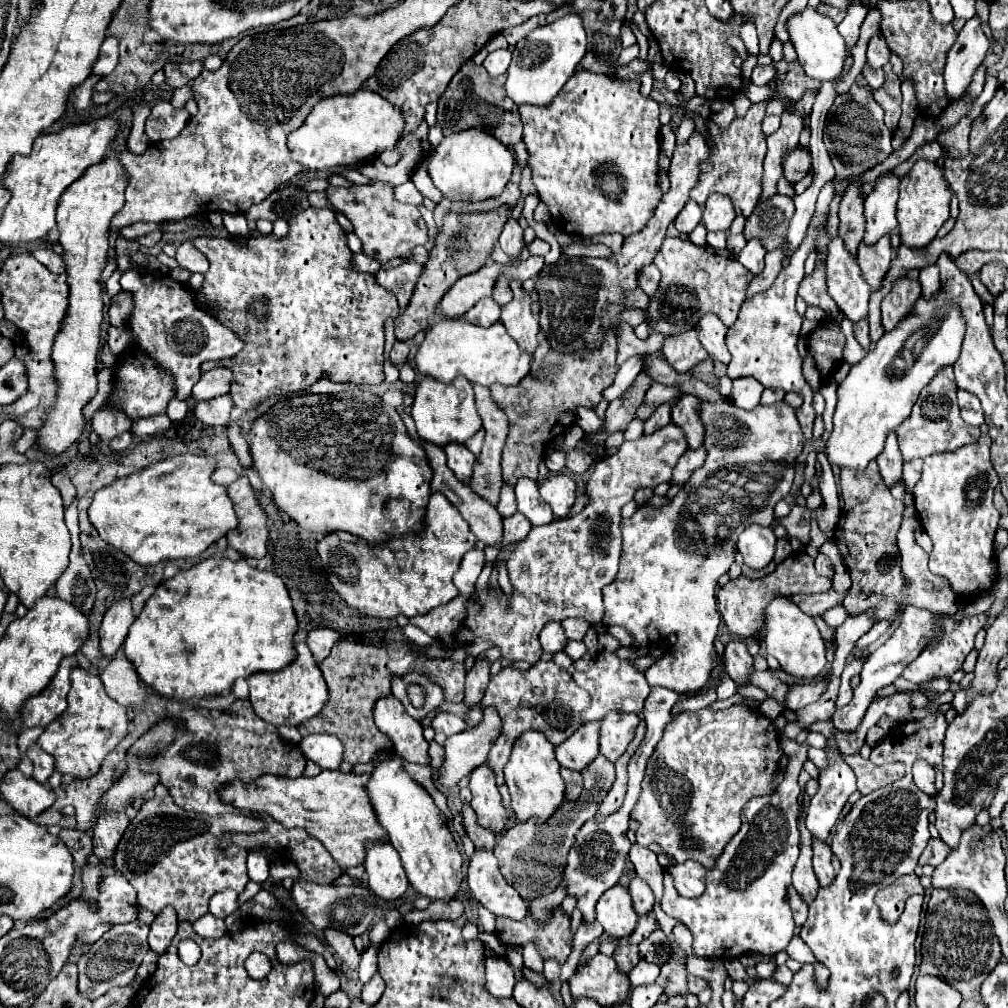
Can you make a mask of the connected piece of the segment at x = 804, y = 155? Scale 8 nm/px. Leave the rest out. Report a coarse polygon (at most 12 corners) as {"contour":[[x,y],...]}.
{"contour":[[798,145],[782,159],[784,177],[800,181],[812,171],[810,151]]}

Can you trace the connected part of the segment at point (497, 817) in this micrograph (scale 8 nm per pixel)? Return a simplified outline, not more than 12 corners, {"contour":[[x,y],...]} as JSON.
{"contour":[[480,765],[470,775],[478,825],[500,835],[508,811],[494,773]]}

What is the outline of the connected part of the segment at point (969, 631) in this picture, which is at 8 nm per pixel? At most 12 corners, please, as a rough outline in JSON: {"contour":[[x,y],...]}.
{"contour":[[982,613],[956,623],[946,619],[946,635],[930,643],[904,677],[926,683],[950,677],[972,651],[986,625]]}

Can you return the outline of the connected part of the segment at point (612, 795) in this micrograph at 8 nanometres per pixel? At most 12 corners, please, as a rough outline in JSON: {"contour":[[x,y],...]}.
{"contour":[[638,725],[634,739],[616,763],[616,781],[602,799],[594,819],[602,823],[622,805],[626,783],[626,767],[638,749],[646,725]]}

